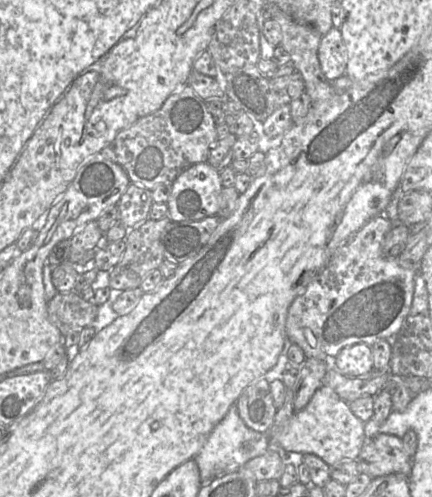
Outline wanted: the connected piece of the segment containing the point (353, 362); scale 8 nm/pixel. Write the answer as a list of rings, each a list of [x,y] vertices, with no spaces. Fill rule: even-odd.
[[[355,344],[334,357],[334,368],[343,375],[357,377],[374,369],[371,346]]]

